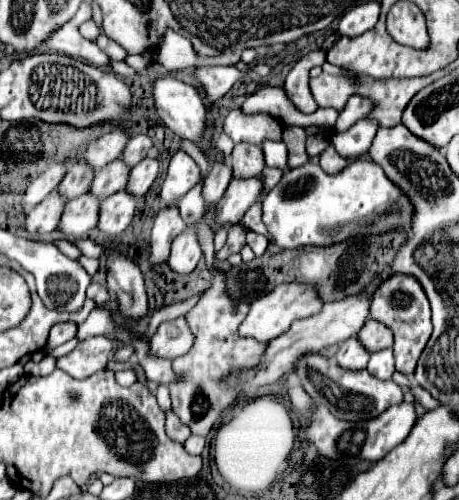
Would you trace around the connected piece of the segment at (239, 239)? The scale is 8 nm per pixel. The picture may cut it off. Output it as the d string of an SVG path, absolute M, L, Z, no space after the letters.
M236 225L234 229L228 231L228 241L226 241L224 249L220 249L218 253L214 253L214 257L218 261L226 261L228 255L240 253L240 249L244 247L244 243L246 243L246 229L242 225Z

